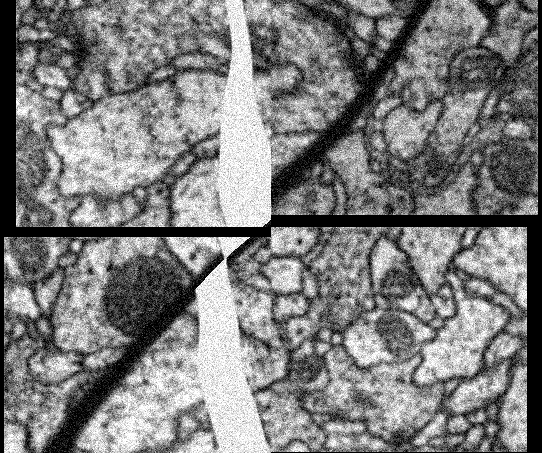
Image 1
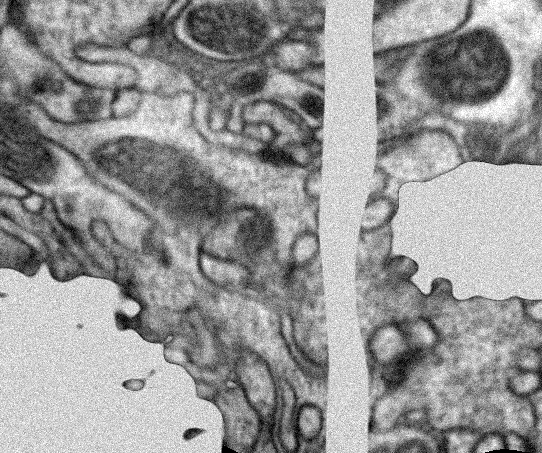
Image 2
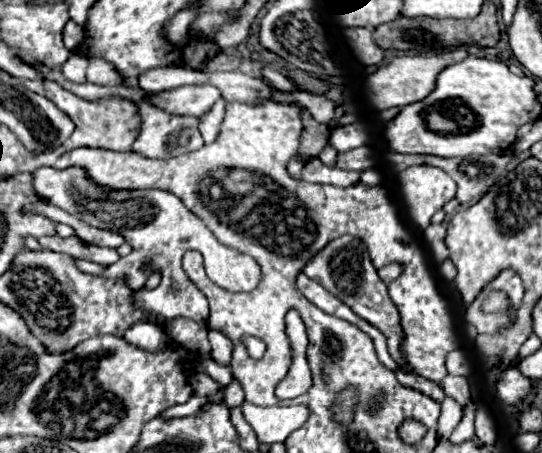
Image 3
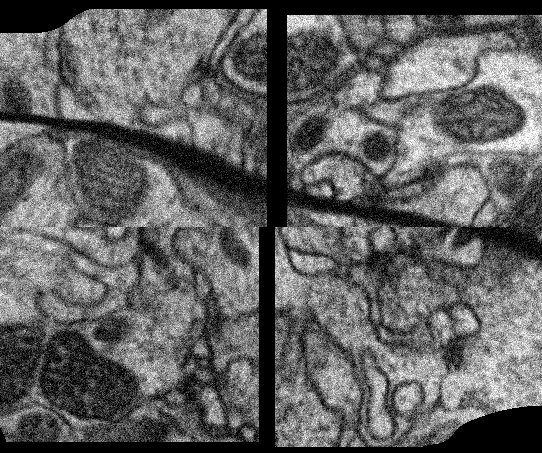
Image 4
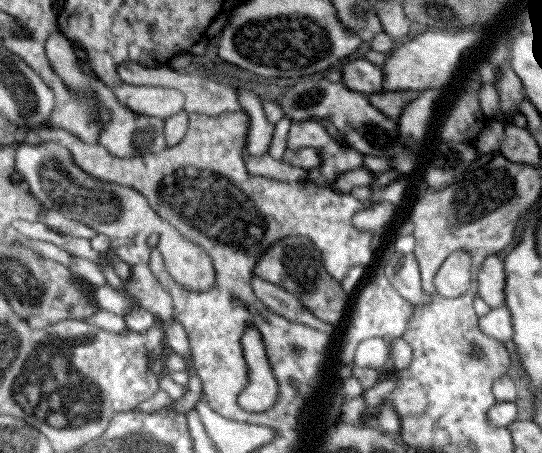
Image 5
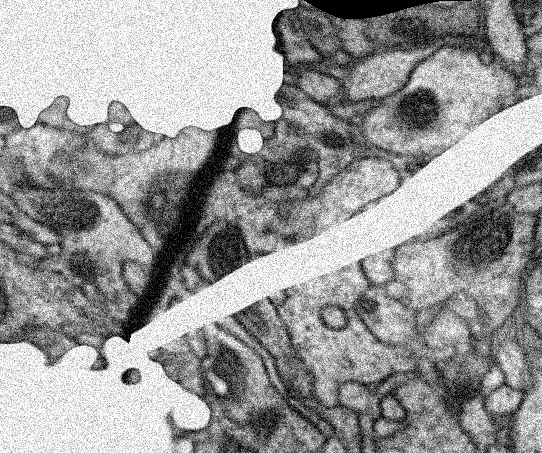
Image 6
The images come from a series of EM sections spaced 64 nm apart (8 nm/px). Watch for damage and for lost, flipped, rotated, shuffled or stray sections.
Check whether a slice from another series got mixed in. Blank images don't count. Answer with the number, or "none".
1

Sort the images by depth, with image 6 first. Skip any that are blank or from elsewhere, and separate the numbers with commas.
6, 3, 5, 2, 4

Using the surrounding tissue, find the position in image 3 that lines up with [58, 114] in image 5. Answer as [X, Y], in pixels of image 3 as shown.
[80, 136]

